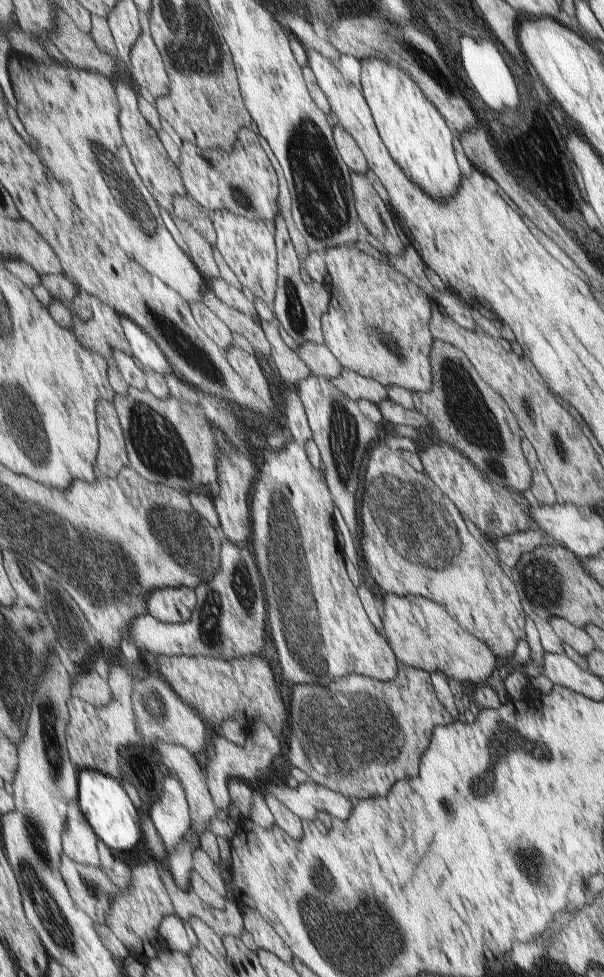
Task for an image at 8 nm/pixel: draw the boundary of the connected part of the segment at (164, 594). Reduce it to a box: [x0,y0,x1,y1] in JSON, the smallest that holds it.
[148,587,198,623]

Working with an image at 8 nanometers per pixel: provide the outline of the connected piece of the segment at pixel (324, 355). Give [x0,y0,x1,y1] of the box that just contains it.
[298,342,345,379]

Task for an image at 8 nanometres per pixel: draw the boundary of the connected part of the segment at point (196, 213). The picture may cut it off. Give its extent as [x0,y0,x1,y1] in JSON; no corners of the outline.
[174,196,218,246]

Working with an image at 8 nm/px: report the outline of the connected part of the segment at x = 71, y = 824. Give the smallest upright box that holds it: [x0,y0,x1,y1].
[64,803,100,866]

